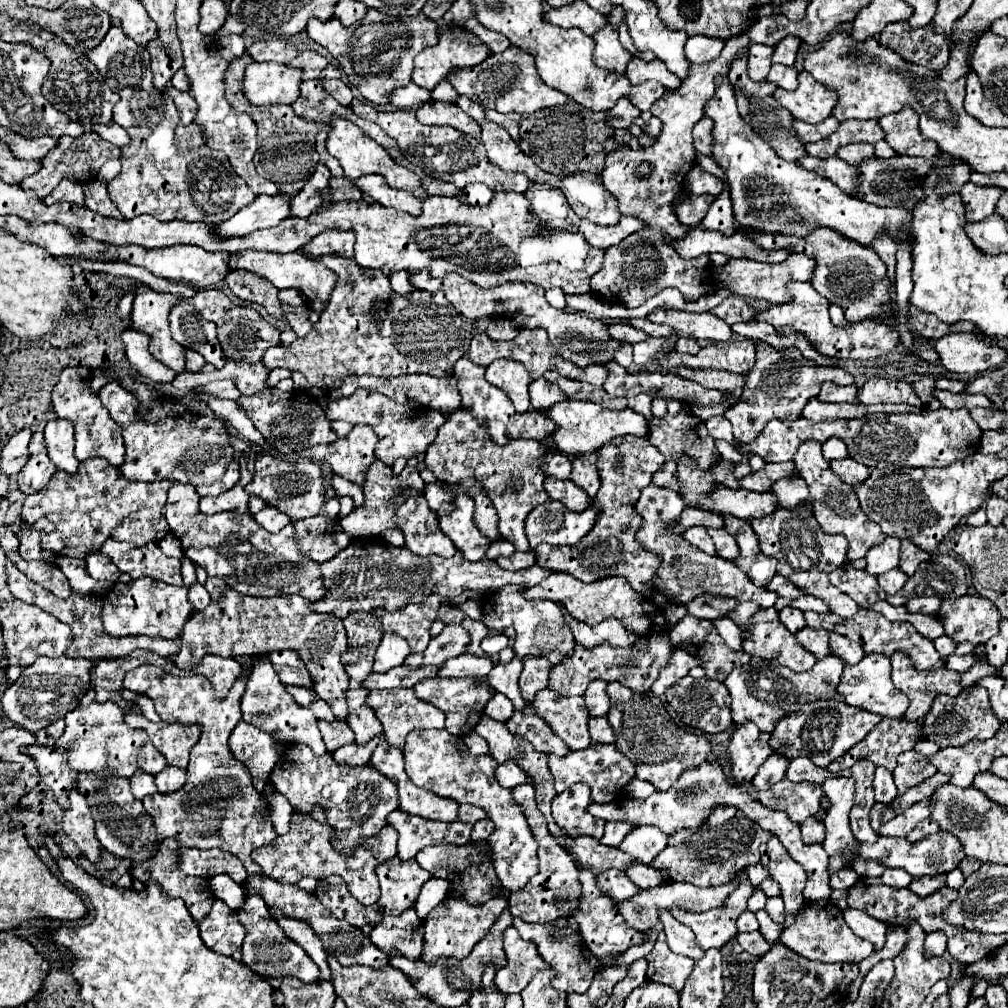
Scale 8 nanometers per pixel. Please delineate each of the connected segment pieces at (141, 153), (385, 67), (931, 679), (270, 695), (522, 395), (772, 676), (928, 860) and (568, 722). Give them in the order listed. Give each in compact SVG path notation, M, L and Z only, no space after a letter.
M112 26L104 40L86 56L100 70L104 84L112 86L112 90L120 94L120 100L114 106L114 122L118 122L132 138L132 142L122 148L122 172L112 182L108 182L108 194L124 218L150 214L160 222L186 220L204 222L210 226L232 218L240 208L244 208L256 198L250 186L246 186L246 182L232 170L226 154L208 148L206 142L202 142L202 130L198 130L198 126L182 126L178 122L178 110L172 98L152 86L150 58L146 58L146 50L140 48L134 40L130 40L118 26Z
M368 10L368 16L362 20L362 24L352 28L342 26L336 18L326 22L310 18L306 32L338 60L340 68L348 76L350 86L354 86L366 100L374 104L386 104L386 94L390 94L390 90L406 86L412 80L414 58L424 48L436 46L440 40L438 22L426 18L424 14L390 20L390 16L378 10Z
M898 652L892 654L892 682L898 690L902 690L910 698L910 706L906 710L906 720L914 722L930 710L930 702L938 694L956 696L960 692L958 672L950 672L948 668L936 670L934 674L918 674L914 666L910 666L910 660Z
M268 654L258 656L254 662L254 670L250 674L246 692L242 696L242 720L260 728L262 732L270 734L272 738L276 738L282 744L302 742L302 744L308 744L316 756L326 754L326 746L322 742L314 714L310 714L310 710L304 710L302 706L298 706L294 702L294 698L290 698L290 694L286 694L284 684L276 676Z
M494 360L486 368L486 380L506 392L506 396L512 400L518 414L528 412L530 398L528 398L528 384L532 382L530 374L520 362L514 360Z
M752 656L748 664L734 668L724 680L724 684L732 696L732 718L736 724L752 720L762 732L772 732L774 722L780 716L786 716L786 714L802 708L808 702L828 700L828 698L842 700L842 696L836 690L842 668L844 668L844 664L834 656L826 656L826 658L818 660L814 664L814 668L806 670L806 672L792 672L774 660Z
M946 832L932 834L932 836L922 838L918 842L910 842L906 838L896 838L896 836L878 836L878 842L874 842L874 844L868 844L868 842L858 844L856 842L848 860L844 858L842 852L830 856L828 874L836 874L844 868L850 868L858 856L864 860L876 860L876 862L884 864L886 868L902 868L916 878L916 876L926 876L926 874L942 874L942 872L956 868L958 862L964 858L964 850L962 850L962 844L952 834L946 834Z
M540 690L530 706L534 714L540 716L570 750L582 750L590 746L588 710L582 696L558 698L554 690Z

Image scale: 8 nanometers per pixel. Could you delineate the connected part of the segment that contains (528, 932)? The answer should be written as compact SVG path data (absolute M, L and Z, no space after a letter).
M514 918L514 926L516 930L520 932L522 938L526 940L534 940L536 946L538 946L538 952L540 956L544 958L544 962L548 962L552 966L552 970L556 972L556 978L554 978L554 988L560 990L560 992L584 992L586 988L590 988L590 980L592 976L596 974L596 970L600 968L598 964L598 958L594 958L594 954L590 954L590 950L586 950L580 934L574 934L570 938L552 938L552 934L556 930L560 930L562 926L568 926L568 920L564 918L562 922L558 922L558 926L554 930L546 930L546 926L538 926L538 924L530 924L530 922L524 922L520 918Z

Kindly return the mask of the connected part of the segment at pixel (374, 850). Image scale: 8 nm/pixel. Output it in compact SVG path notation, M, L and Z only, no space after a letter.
M294 812L292 820L290 820L290 830L282 836L276 836L276 840L270 842L268 846L260 846L260 848L252 850L252 860L260 864L262 874L276 878L278 882L296 884L304 876L314 876L320 880L320 878L338 874L344 878L344 882L350 888L350 894L354 898L358 898L358 902L362 902L364 906L374 904L380 896L380 886L378 886L378 882L374 882L374 868L378 862L384 862L384 860L396 856L398 832L392 826L384 826L376 836L362 840L352 850L352 854L338 852L332 844L334 836L336 836L334 828L314 822L314 818L310 818L308 814Z

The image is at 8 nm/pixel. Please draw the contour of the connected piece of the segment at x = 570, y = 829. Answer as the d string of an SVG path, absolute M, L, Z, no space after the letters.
M576 782L570 790L556 794L552 800L552 816L560 830L570 836L594 836L602 838L604 834L604 820L594 818L586 808L592 802L590 786L586 782Z

